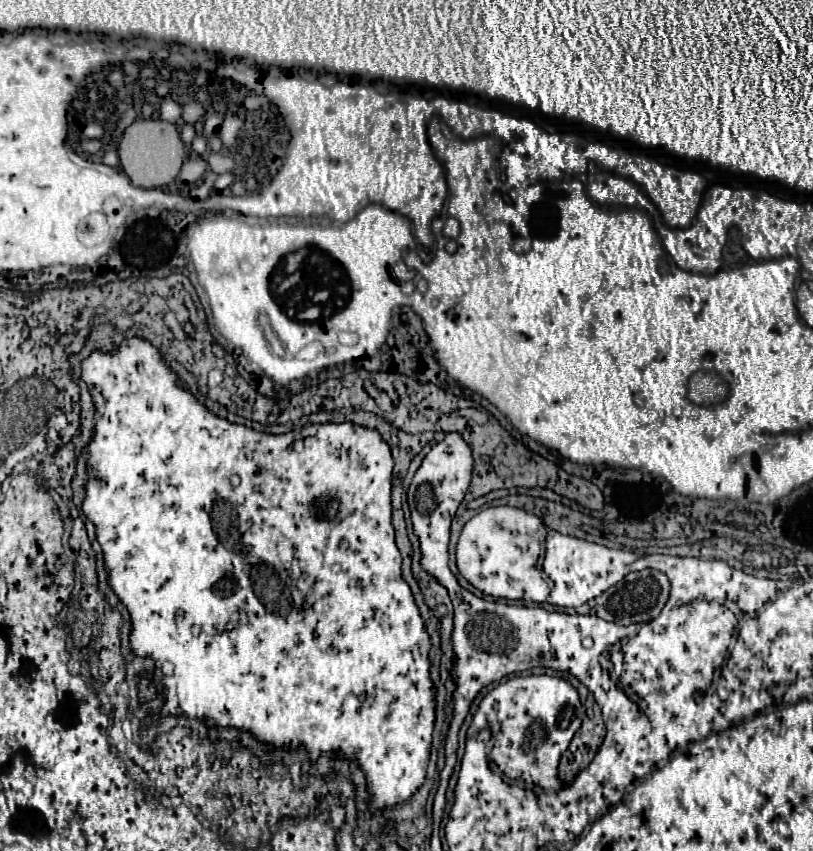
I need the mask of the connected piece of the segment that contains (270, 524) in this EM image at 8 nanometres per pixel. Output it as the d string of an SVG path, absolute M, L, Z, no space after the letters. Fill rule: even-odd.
M140 338L126 340L118 354L94 352L82 362L82 380L92 388L96 404L96 436L88 446L90 478L82 510L96 526L96 536L110 572L110 586L130 612L130 644L134 654L152 656L156 664L162 666L160 672L166 696L162 714L182 710L190 718L206 718L208 724L250 730L260 742L270 742L274 746L304 744L310 758L318 758L328 752L352 756L366 772L372 808L408 800L426 778L436 702L428 676L430 638L424 630L424 620L420 618L412 592L402 580L402 556L394 542L390 506L394 460L388 444L376 430L352 424L320 424L316 426L316 434L304 440L294 440L292 432L272 436L240 424L230 424L228 420L210 414L190 392L180 388L174 372L162 364L158 350ZM236 474L240 482L238 486L232 486L230 478ZM212 516L236 518L232 518L234 524L230 520L224 524L222 520L214 522Z

